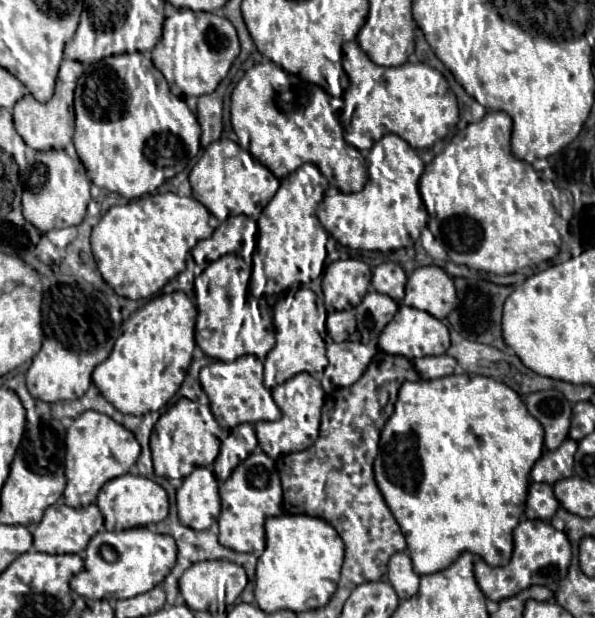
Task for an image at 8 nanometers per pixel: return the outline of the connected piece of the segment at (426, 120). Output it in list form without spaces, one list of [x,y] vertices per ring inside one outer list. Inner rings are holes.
[[[343,44],[343,68],[349,77],[349,87],[343,93],[345,106],[353,106],[353,80],[355,80],[355,106],[357,114],[365,118],[365,124],[353,126],[345,132],[345,140],[359,150],[369,150],[385,132],[393,132],[413,148],[431,148],[437,140],[445,138],[459,120],[457,98],[451,92],[441,72],[427,64],[401,64],[397,68],[383,68],[369,60],[359,44]],[[373,122],[373,126],[369,124]]]

